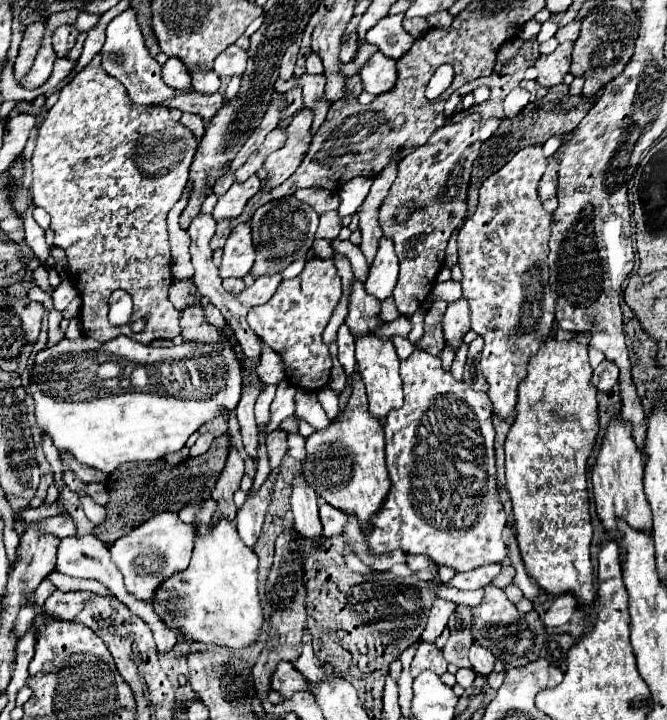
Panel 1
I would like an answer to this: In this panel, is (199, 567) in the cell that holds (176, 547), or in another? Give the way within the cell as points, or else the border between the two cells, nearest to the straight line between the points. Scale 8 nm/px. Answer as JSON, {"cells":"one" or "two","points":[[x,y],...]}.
{"cells":"two","points":[[151,601],[156,590],[166,580],[182,573],[188,568],[199,528]]}

